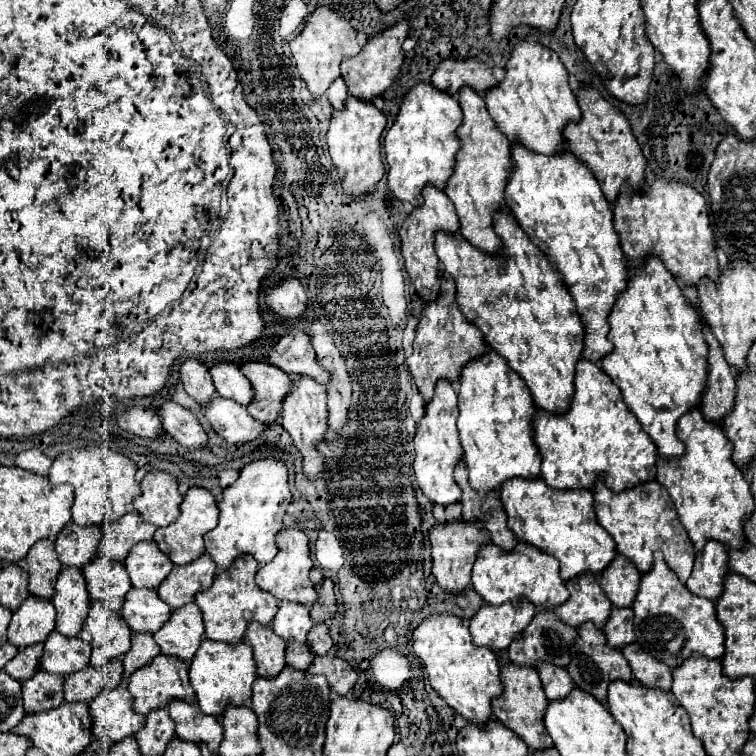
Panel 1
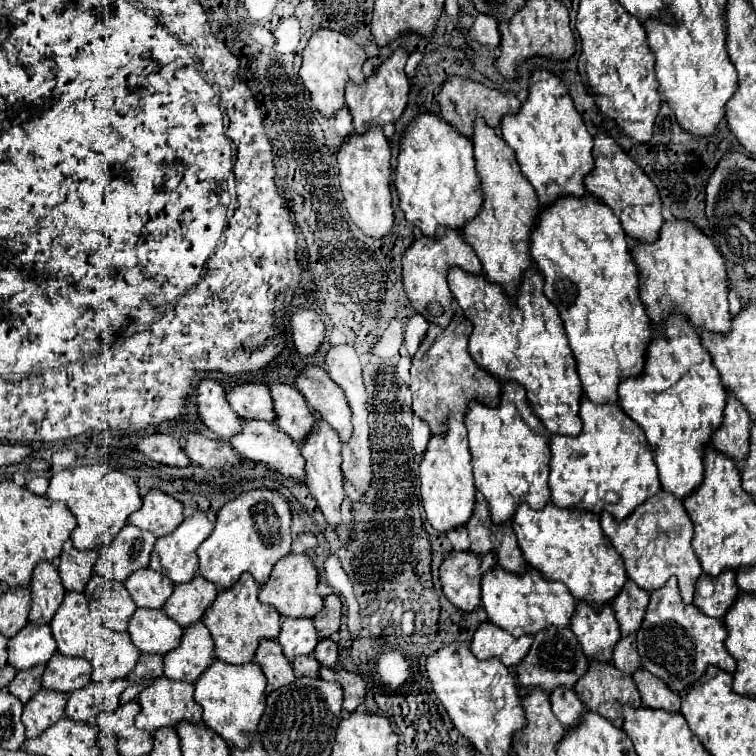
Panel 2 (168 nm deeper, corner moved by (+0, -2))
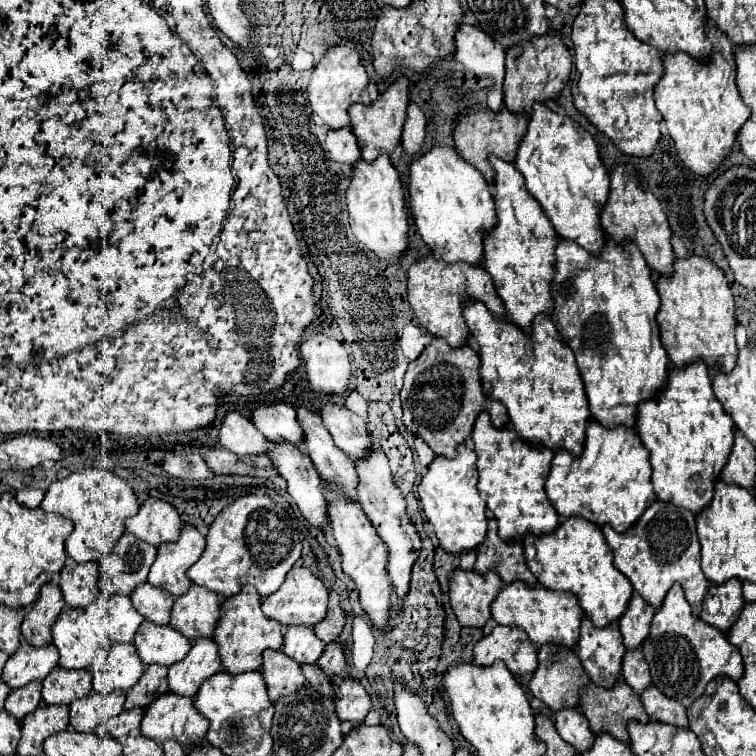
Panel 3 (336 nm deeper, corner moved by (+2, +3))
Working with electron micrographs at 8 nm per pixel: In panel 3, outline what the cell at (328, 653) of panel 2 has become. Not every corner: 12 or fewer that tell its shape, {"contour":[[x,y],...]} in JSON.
{"contour":[[338,643],[326,645],[318,667],[328,677],[348,677]]}

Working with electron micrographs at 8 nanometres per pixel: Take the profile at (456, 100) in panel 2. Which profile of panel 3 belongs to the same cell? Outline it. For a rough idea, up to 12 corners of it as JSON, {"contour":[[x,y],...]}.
{"contour":[[472,109],[456,147],[492,185],[488,157],[514,163],[528,117]]}

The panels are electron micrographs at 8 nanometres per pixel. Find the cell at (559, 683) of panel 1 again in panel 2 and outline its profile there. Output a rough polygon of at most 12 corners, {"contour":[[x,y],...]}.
{"contour":[[556,686],[550,692],[554,716],[564,728],[578,724],[586,710],[574,688]]}

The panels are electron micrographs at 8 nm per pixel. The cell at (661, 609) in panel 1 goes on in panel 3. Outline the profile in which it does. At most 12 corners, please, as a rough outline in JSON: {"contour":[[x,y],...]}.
{"contour":[[674,585],[642,645],[652,685],[686,709],[744,673]]}

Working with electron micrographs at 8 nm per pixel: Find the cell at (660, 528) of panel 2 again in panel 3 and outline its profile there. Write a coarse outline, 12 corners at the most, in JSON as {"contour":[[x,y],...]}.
{"contour":[[656,501],[602,533],[614,567],[660,609],[680,583],[700,615],[710,583],[696,519]]}

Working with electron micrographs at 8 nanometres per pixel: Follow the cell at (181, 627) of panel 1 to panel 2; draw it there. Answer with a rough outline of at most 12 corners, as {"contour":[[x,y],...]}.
{"contour":[[202,622],[182,630],[178,648],[164,654],[164,674],[196,682],[214,644]]}

